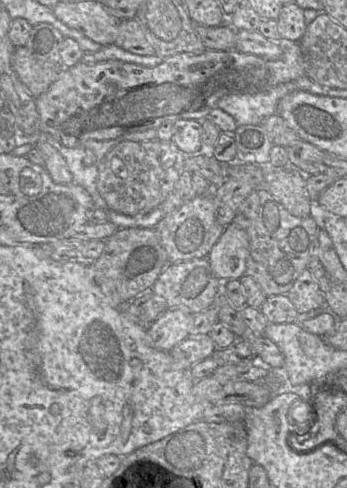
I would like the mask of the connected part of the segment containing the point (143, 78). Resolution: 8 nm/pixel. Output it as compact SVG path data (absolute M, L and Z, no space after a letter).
M285 41L283 42L283 55L279 60L265 60L259 56L245 54L236 50L231 51L214 51L207 49L201 55L188 53L179 53L164 59L164 61L156 67L144 67L138 64L126 63L119 60L107 60L95 64L81 61L70 68L63 68L58 78L52 83L46 92L35 99L36 107L40 116L39 132L52 135L58 142L67 148L76 148L81 146L87 140L112 140L120 136L133 132L142 132L149 129L157 129L163 122L175 122L181 119L203 121L207 119L209 112L217 107L217 102L227 95L253 95L266 92L277 85L287 83L305 76L304 60L301 53L299 42Z

